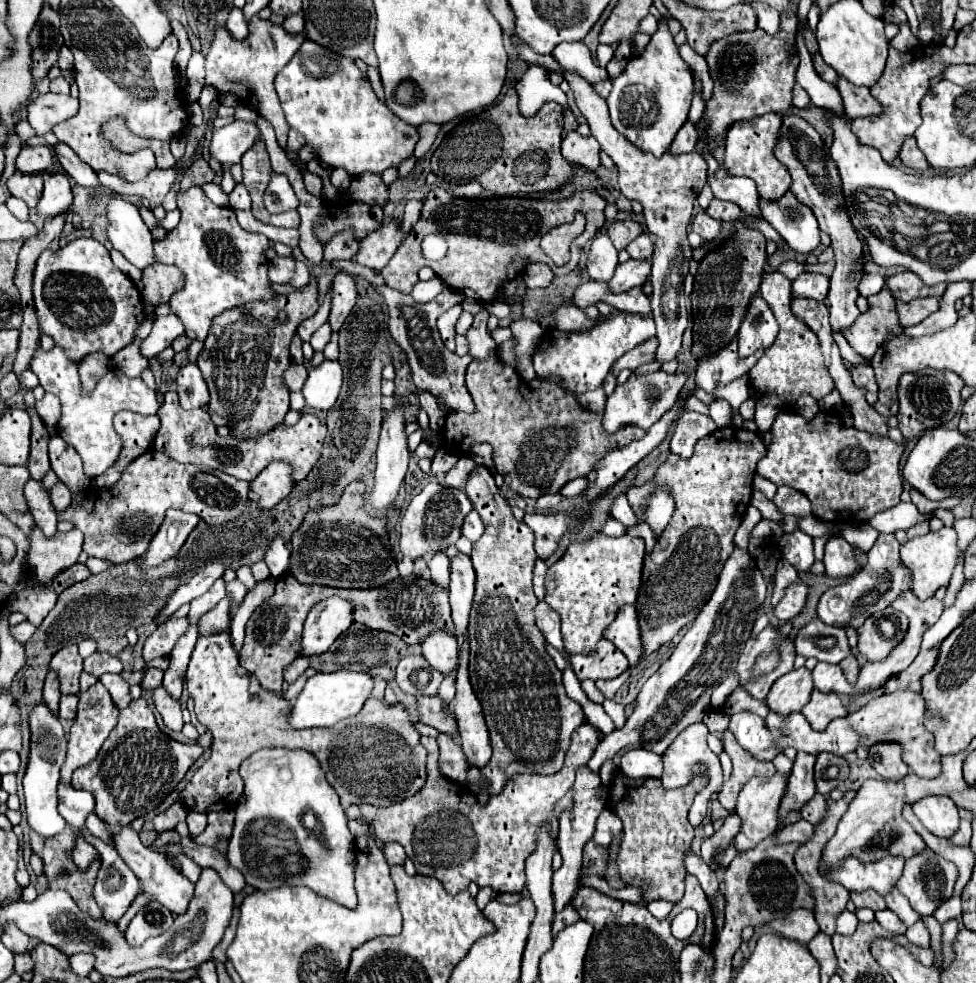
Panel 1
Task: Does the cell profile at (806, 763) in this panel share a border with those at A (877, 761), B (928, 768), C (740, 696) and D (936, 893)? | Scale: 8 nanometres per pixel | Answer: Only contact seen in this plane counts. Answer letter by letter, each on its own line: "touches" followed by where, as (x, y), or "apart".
A: apart
B: touches (807, 752)
C: apart
D: apart

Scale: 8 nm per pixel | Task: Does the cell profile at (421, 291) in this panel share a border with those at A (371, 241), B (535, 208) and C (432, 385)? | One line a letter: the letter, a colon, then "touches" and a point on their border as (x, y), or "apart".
A: apart
B: touches (442, 279)
C: touches (416, 301)

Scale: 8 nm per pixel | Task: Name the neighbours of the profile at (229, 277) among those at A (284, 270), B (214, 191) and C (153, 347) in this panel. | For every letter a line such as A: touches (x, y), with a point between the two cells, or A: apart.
A: touches (267, 272)
B: touches (210, 199)
C: touches (178, 320)

